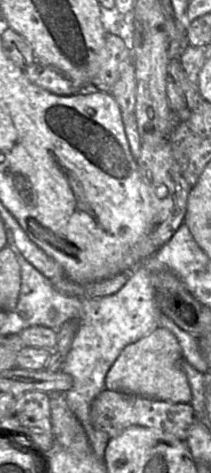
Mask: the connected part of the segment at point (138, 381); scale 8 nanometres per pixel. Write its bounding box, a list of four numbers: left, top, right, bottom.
[105,328,192,404]

